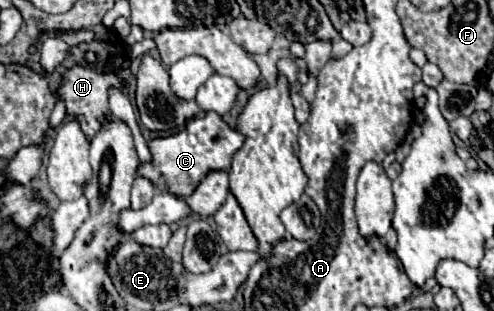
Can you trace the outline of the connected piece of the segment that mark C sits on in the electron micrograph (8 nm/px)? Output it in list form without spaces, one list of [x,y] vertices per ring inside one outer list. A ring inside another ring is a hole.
[[[206,112],[204,118],[192,118],[188,126],[172,136],[154,138],[148,142],[152,162],[140,162],[136,168],[136,176],[148,178],[158,190],[188,196],[196,190],[196,186],[206,178],[206,174],[214,170],[230,170],[232,156],[244,144],[244,136],[230,128],[216,112]]]

